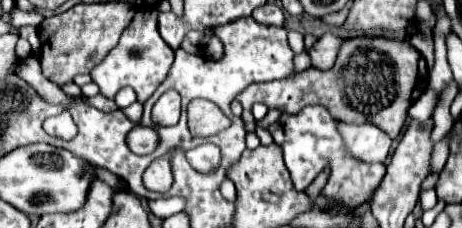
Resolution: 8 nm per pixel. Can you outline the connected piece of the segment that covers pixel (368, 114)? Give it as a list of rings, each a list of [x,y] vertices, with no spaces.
[[[354,36],[342,44],[342,50],[332,70],[322,72],[318,68],[308,68],[290,76],[288,80],[250,84],[244,92],[236,96],[236,100],[244,106],[242,118],[246,120],[246,128],[250,126],[250,108],[254,102],[262,102],[270,110],[276,108],[288,114],[294,114],[308,104],[322,104],[340,122],[372,122],[390,138],[396,138],[406,122],[408,108],[422,96],[426,86],[428,64],[408,40],[388,36]]]

